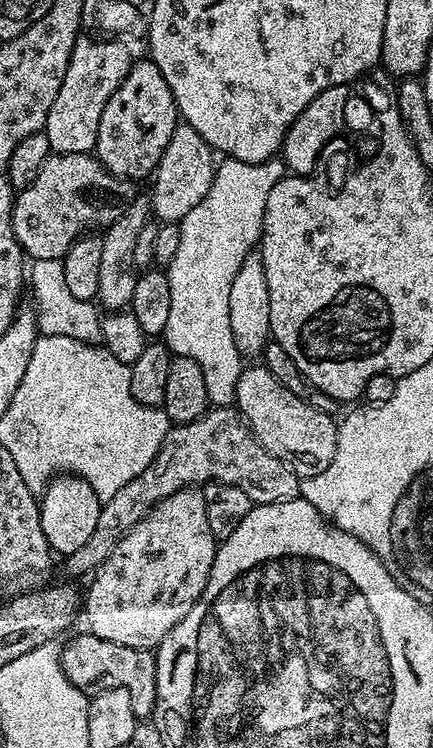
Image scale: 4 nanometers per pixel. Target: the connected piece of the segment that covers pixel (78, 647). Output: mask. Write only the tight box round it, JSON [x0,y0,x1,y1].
[60,634,156,717]

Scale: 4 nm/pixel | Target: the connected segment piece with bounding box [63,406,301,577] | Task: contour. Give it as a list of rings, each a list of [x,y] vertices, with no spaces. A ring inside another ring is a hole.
[[[212,406],[194,422],[169,427],[166,438],[153,458],[151,466],[134,482],[122,486],[114,498],[103,501],[98,514],[98,526],[94,534],[78,546],[78,550],[63,557],[64,568],[72,576],[95,573],[114,554],[116,543],[143,520],[156,505],[175,492],[183,492],[193,486],[203,486],[213,482],[233,484],[246,493],[253,505],[273,504],[299,499],[301,479],[291,465],[270,454],[256,441],[244,417],[232,406]],[[88,572],[88,573],[87,573]]]

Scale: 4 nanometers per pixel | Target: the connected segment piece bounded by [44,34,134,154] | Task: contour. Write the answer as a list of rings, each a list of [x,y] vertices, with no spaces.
[[[88,34],[81,35],[76,41],[72,57],[66,70],[66,78],[62,78],[62,90],[58,90],[58,98],[54,98],[54,106],[50,106],[50,114],[44,123],[44,131],[48,134],[48,141],[53,153],[65,152],[78,154],[79,152],[91,153],[96,147],[98,138],[98,122],[102,122],[102,110],[106,110],[106,102],[114,90],[126,78],[126,74],[134,63],[134,56],[128,53],[128,48],[120,38],[100,38],[104,40],[91,40]]]

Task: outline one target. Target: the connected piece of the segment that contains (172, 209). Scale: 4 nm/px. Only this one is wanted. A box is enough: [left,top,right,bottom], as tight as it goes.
[150,122,218,222]

